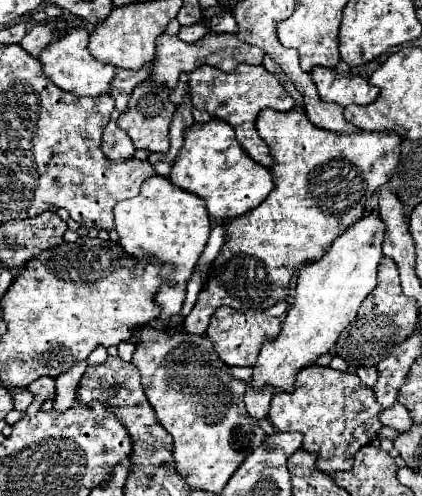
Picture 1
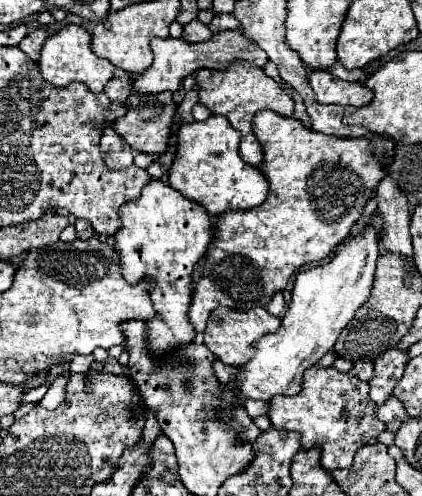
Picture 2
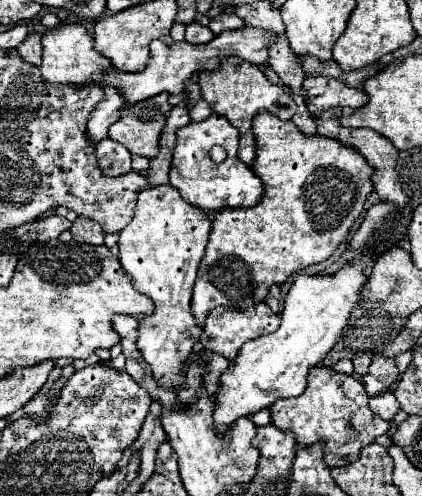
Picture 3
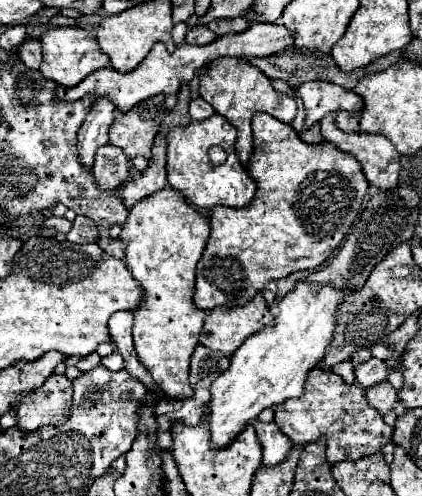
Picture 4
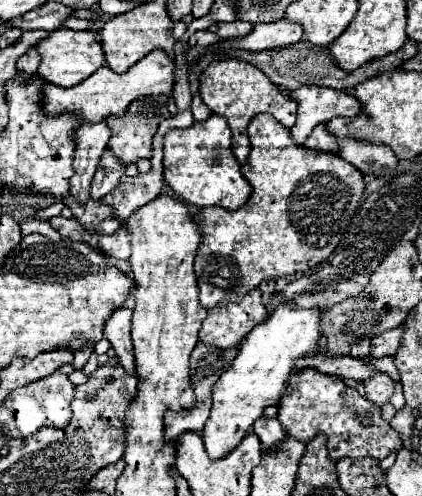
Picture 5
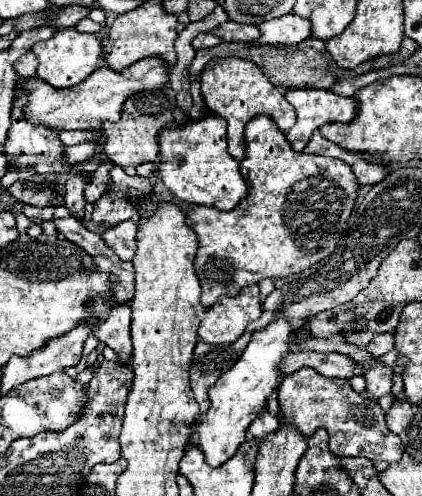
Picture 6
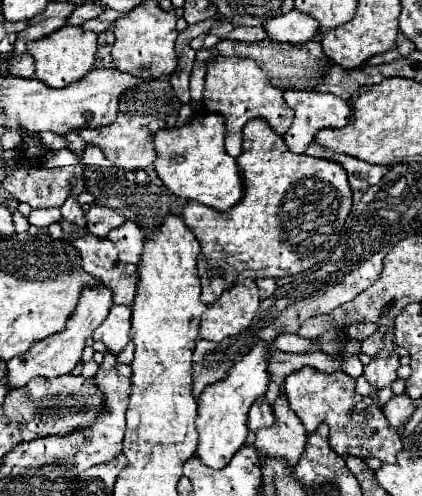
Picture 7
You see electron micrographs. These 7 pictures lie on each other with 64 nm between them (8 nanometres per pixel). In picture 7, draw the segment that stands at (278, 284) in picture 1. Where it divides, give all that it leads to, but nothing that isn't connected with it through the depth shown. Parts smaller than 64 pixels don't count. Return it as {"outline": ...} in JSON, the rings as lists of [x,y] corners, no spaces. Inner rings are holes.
{"outline":[[[256,118],[244,126],[242,154],[236,158],[244,196],[226,212],[188,202],[182,210],[184,224],[202,244],[202,276],[214,272],[216,278],[202,278],[202,300],[216,302],[226,288],[246,278],[282,278],[300,274],[324,262],[338,242],[346,216],[352,208],[352,190],[340,164],[292,154],[282,136],[276,136],[264,120]]]}

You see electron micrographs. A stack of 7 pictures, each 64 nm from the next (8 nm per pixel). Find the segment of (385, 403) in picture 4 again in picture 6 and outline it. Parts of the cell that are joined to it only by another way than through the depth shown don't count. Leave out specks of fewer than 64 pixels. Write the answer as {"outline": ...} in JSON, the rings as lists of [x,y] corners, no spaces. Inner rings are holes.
{"outline":[[[372,366],[364,372],[364,378],[366,378],[366,386],[368,386],[368,392],[374,396],[374,398],[380,398],[384,394],[390,394],[390,388],[392,388],[392,376],[394,376],[394,368],[392,366]]]}

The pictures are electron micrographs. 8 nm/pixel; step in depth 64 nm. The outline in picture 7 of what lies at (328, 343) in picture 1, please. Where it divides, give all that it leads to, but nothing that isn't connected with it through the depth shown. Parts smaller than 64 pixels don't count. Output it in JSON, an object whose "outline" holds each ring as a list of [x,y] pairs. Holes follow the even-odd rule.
{"outline":[[[256,344],[234,368],[228,370],[228,376],[222,382],[210,384],[198,398],[198,450],[196,456],[200,462],[208,468],[220,470],[224,468],[232,456],[244,446],[244,440],[248,436],[248,410],[254,404],[256,398],[264,396],[268,388],[268,348],[264,344]]]}

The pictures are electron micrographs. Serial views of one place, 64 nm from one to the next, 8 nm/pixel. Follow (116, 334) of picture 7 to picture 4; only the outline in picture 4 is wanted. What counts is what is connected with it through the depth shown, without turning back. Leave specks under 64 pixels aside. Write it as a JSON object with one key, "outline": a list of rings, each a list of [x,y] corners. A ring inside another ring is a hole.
{"outline":[[[114,312],[114,316],[108,320],[110,338],[116,344],[120,356],[124,358],[124,370],[128,370],[136,380],[140,380],[146,388],[154,390],[152,376],[146,372],[144,366],[140,366],[134,342],[132,342],[132,312]]]}

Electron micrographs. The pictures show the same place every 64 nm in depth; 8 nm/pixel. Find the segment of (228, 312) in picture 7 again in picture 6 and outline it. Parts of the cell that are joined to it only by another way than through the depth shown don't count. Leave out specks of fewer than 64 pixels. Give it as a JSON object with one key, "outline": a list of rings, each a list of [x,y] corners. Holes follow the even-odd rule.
{"outline":[[[246,284],[240,296],[222,296],[206,310],[198,328],[198,336],[210,344],[232,344],[260,314],[262,302],[258,286]]]}

